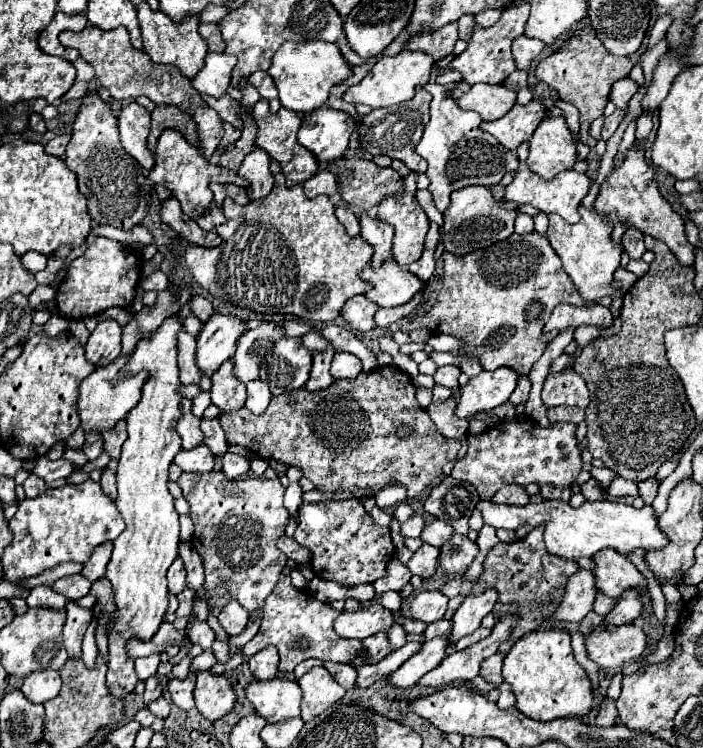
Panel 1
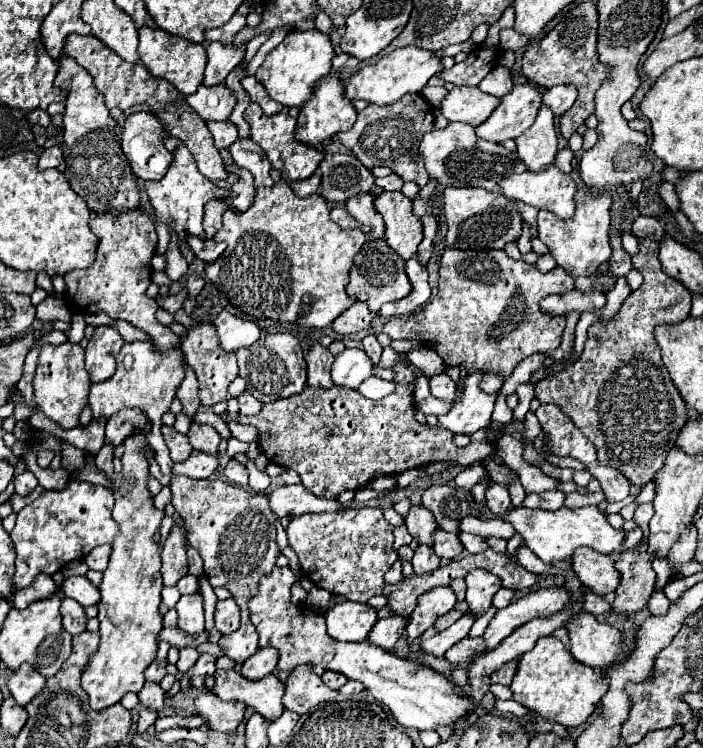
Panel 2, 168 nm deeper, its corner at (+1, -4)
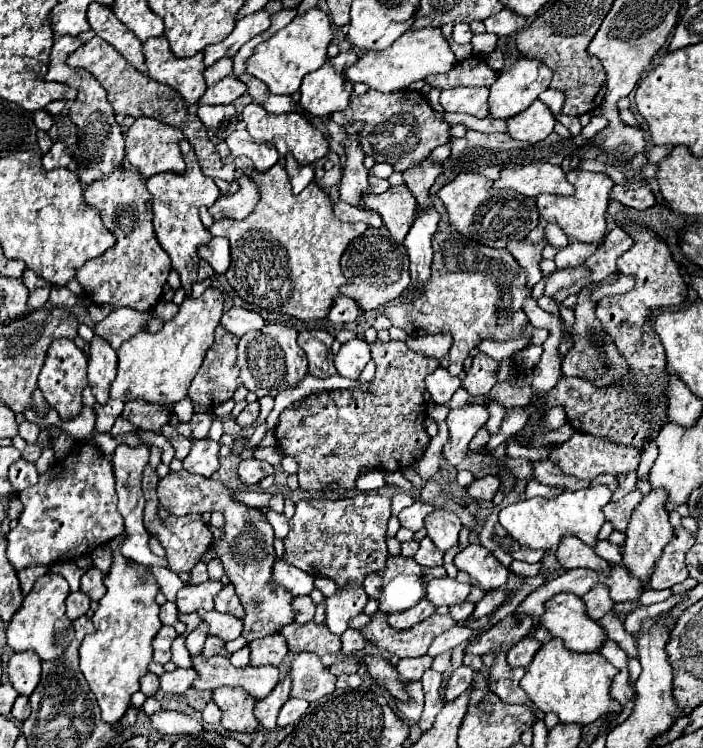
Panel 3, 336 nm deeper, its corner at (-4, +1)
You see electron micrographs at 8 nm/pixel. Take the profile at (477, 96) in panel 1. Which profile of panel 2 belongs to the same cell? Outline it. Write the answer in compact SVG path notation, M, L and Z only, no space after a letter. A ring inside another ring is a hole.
M452 88L440 104L442 116L450 122L466 122L470 126L480 126L498 106L498 98L480 92L478 88Z

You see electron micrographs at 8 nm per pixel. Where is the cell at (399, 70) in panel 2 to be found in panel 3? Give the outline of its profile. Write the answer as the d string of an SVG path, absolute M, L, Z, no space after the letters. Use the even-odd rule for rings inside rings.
M419 29L407 31L391 47L383 51L367 51L353 67L347 69L347 79L351 83L365 83L375 91L393 93L407 89L411 83L421 81L429 75L447 73L455 65L455 55L449 49L449 43L443 39L441 29Z

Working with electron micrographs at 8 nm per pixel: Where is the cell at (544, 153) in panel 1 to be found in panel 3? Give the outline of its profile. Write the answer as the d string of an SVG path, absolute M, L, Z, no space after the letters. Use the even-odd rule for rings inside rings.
M537 99L529 109L519 113L517 117L511 117L511 121L507 121L507 127L507 133L513 139L525 143L539 143L553 133L555 117L551 115L549 107Z

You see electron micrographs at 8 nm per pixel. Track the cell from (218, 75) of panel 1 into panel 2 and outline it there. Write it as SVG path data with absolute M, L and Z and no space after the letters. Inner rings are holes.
M210 42L206 44L208 64L204 72L204 84L214 86L218 82L224 82L228 72L244 58L246 46L234 46L234 44L222 44L222 42Z

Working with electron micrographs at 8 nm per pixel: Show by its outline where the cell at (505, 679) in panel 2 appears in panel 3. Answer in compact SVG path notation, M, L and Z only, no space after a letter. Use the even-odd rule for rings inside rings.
M527 637L519 641L509 653L507 653L507 663L509 667L527 667L535 655L535 651L541 647L541 643L533 637Z

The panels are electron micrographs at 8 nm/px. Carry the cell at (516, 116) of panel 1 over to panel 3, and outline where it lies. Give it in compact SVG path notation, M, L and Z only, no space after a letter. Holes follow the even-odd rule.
M519 59L491 85L489 117L511 119L527 109L551 83L551 69L541 61Z

